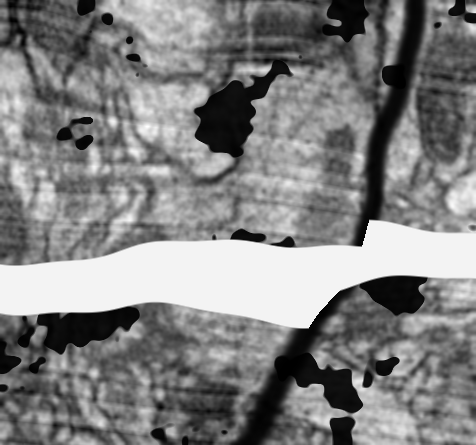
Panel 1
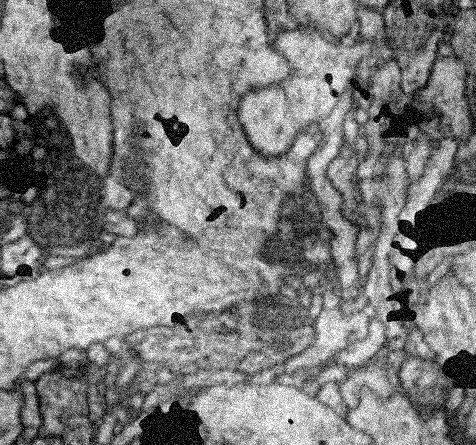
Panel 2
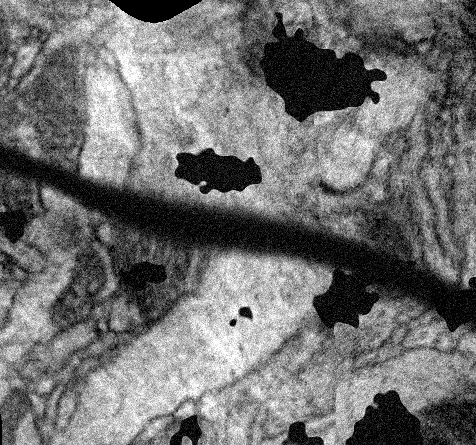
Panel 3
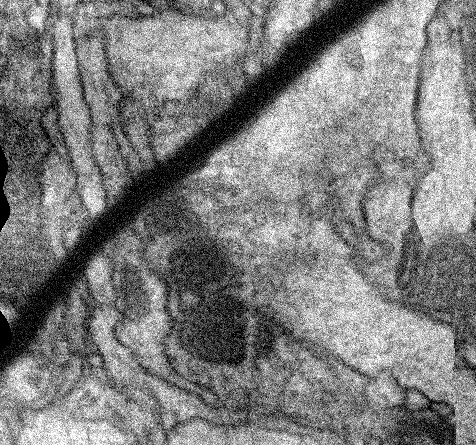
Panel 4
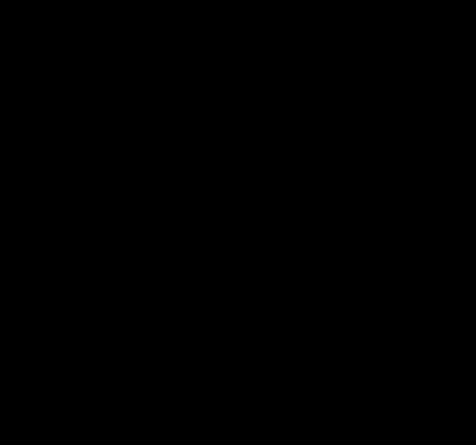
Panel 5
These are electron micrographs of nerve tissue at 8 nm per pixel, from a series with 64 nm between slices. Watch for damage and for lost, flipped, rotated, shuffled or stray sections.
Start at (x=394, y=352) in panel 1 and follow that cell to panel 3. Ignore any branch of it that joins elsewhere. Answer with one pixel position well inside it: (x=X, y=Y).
(x=124, y=315)

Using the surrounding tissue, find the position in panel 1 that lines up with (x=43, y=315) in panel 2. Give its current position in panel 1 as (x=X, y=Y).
(x=367, y=409)

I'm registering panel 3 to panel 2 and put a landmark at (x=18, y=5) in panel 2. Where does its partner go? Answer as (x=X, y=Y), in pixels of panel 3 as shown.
(x=94, y=153)

